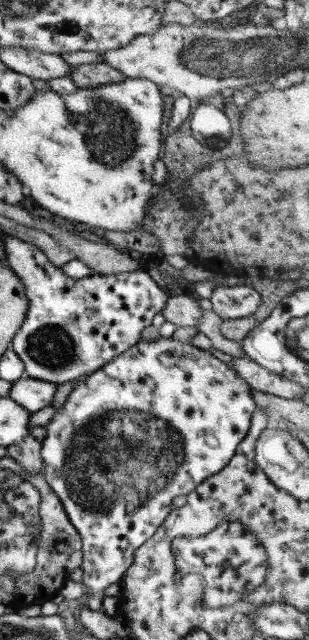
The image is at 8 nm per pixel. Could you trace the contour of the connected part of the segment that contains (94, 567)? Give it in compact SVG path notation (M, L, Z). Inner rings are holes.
M158 338L154 341L139 341L115 359L112 359L102 369L86 376L69 393L66 403L56 410L54 417L46 426L46 436L41 443L41 456L43 459L42 472L50 489L60 498L70 523L81 537L81 550L84 571L83 584L85 591L89 593L88 608L94 611L103 611L102 600L104 589L112 583L120 582L134 559L135 551L147 539L150 539L158 527L164 523L166 516L173 510L172 499L178 495L187 496L211 475L218 473L236 454L238 444L249 433L254 411L257 409L256 402L251 396L251 387L246 380L239 376L233 367L220 361L208 350L194 347L190 343L183 343L170 338Z

